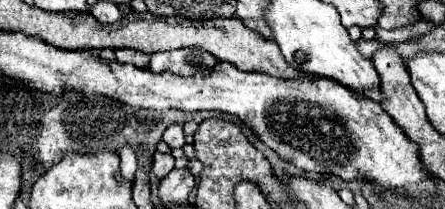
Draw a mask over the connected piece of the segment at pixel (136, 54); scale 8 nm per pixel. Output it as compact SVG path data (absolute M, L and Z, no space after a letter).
M116 50L116 60L120 64L132 64L138 68L146 68L150 62L150 56L140 50Z

